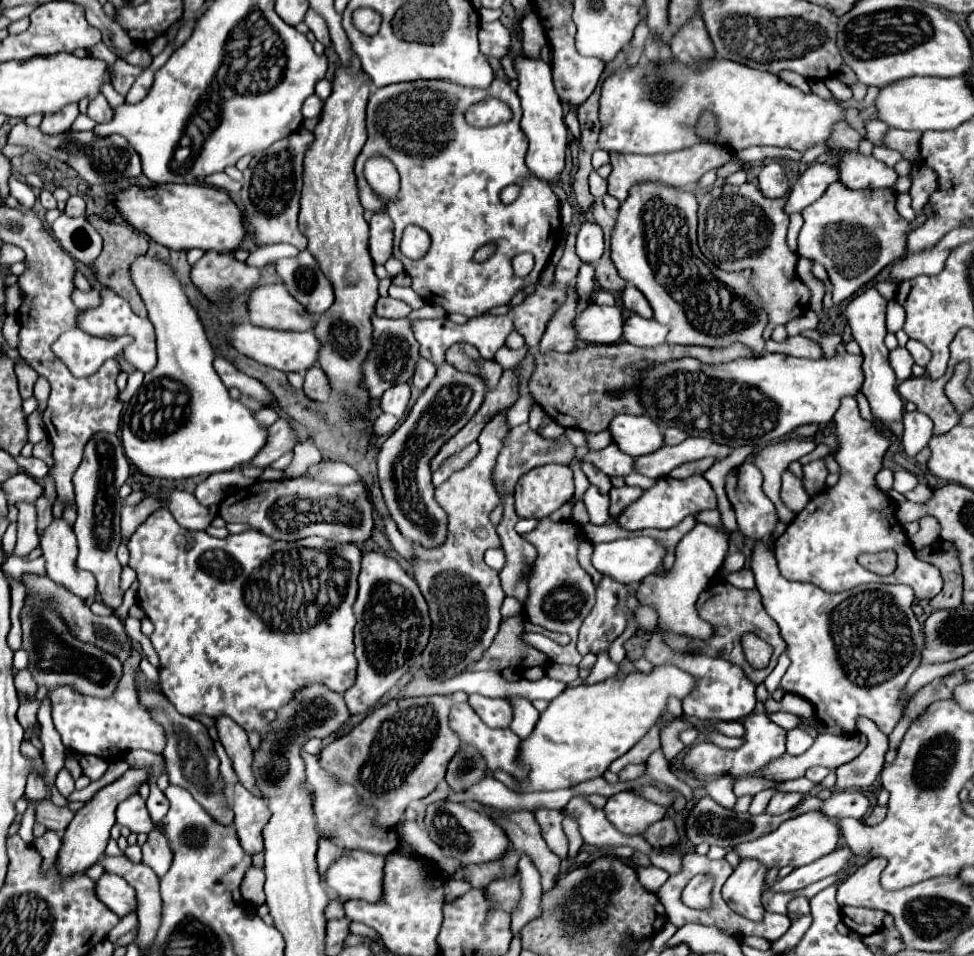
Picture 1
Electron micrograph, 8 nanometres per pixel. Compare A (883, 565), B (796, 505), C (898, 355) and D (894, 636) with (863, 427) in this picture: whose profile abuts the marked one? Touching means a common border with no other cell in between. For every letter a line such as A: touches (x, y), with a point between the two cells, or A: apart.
A: touches (868, 569)
B: touches (804, 506)
C: apart
D: touches (839, 591)

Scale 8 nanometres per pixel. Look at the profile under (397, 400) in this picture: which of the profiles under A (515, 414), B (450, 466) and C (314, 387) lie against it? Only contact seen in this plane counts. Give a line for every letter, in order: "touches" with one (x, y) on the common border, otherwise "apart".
A: apart
B: apart
C: apart

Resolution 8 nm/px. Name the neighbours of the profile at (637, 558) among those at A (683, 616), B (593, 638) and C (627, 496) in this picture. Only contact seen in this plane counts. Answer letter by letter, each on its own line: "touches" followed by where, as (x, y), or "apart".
A: touches (645, 577)
B: touches (618, 581)
C: apart

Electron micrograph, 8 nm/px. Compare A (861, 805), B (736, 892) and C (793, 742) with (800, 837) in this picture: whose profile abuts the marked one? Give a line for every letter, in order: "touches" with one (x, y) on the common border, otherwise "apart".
A: touches (827, 815)
B: touches (757, 860)
C: apart

